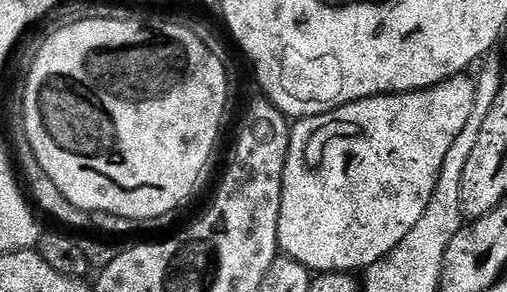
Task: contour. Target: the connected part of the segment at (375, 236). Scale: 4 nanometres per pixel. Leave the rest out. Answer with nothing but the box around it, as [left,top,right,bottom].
[278,76,475,274]

